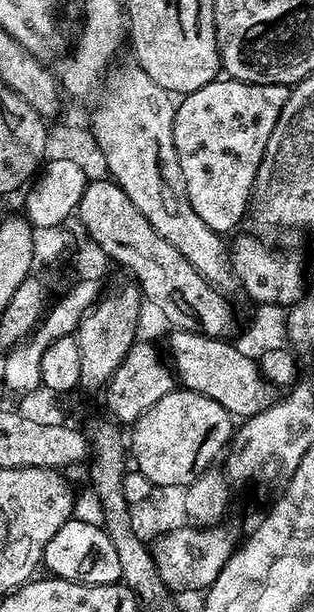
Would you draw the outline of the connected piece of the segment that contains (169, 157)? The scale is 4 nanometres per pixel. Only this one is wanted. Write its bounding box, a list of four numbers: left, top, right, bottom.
[91,63,238,295]

